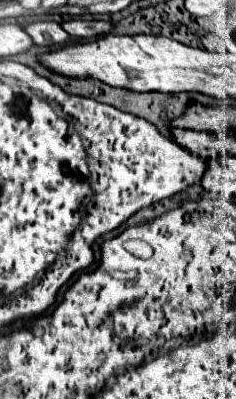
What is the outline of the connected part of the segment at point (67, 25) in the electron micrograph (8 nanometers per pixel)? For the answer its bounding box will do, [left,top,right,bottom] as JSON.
[61,20,111,38]

